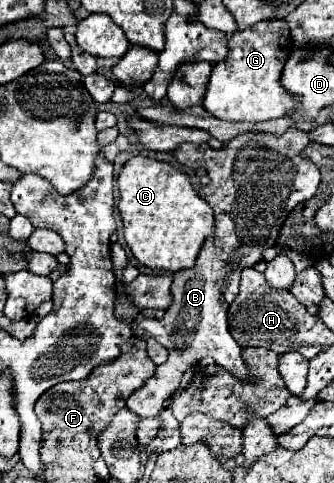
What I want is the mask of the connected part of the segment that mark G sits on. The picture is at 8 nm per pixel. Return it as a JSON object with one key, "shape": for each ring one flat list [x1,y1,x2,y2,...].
{"shape":[[285,19,259,21,245,31,235,31,229,37,227,59,213,65,203,107,223,121,249,123,279,119,287,113,293,113,301,101,299,97,293,97,293,93,285,93,285,89,281,89,281,71,289,55,289,47,281,43,287,43,287,35,289,29]]}

